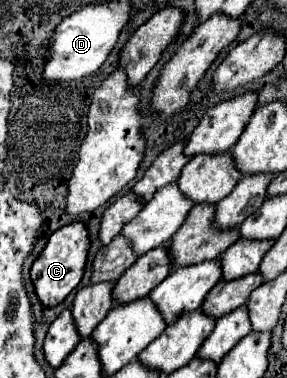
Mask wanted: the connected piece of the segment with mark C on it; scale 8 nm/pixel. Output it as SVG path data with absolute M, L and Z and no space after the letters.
M70 222L48 238L44 252L38 256L30 272L36 294L44 306L60 304L80 284L84 276L88 250L90 250L90 238L88 238L88 228L84 222Z

